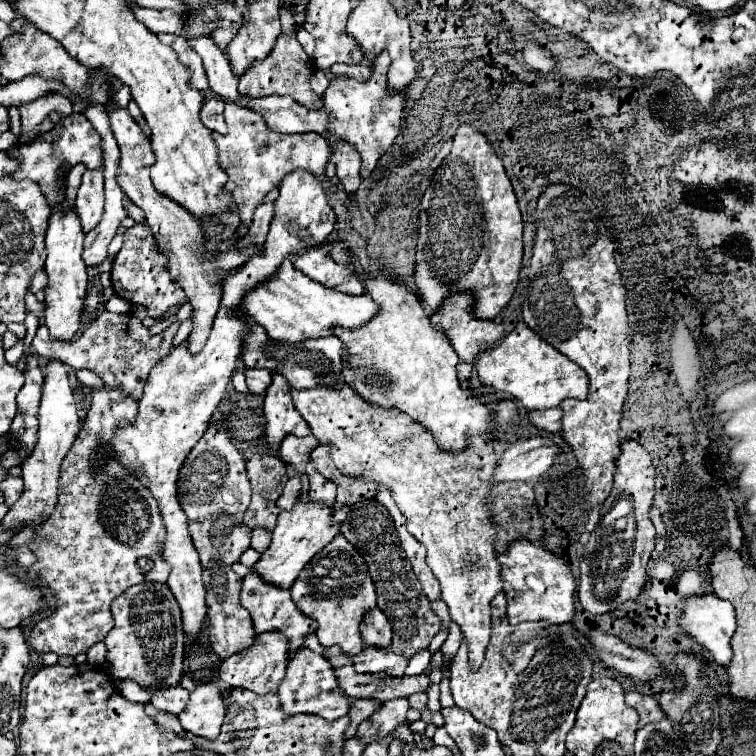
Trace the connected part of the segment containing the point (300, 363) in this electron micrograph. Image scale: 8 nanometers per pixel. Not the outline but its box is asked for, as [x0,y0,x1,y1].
[242,320,344,390]

